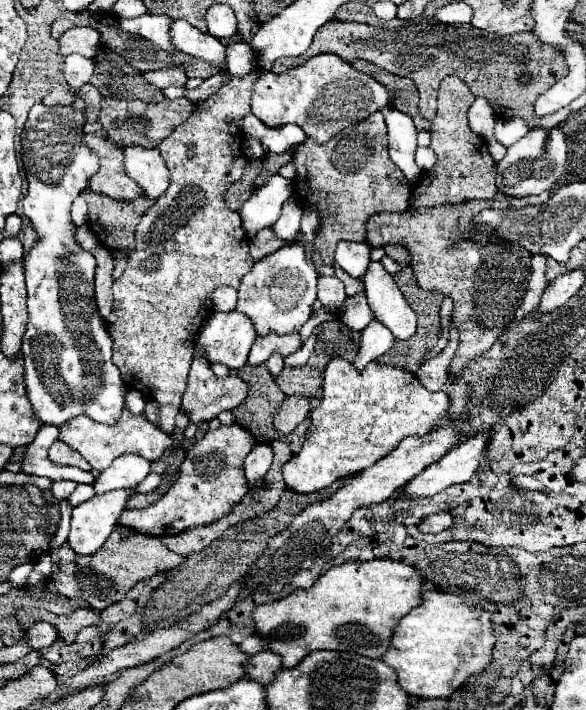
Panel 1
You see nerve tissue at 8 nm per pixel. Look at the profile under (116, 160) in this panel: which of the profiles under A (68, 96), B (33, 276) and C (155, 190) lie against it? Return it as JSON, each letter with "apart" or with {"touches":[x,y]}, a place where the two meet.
{"A":"apart","B":{"touches":[95,154]},"C":{"touches":[128,174]}}

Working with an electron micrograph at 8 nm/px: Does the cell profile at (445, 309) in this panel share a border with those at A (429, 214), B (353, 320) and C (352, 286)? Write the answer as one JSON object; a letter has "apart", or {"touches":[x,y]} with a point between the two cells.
{"A":{"touches":[452,307]},"B":"apart","C":"apart"}

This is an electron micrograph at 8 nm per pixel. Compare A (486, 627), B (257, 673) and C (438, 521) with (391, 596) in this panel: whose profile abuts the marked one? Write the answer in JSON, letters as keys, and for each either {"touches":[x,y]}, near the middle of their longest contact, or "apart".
{"A":{"touches":[398,624]},"B":{"touches":[277,654]},"C":"apart"}

